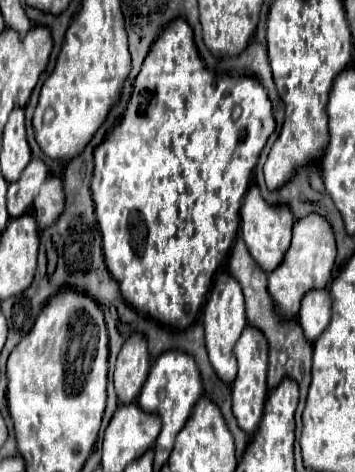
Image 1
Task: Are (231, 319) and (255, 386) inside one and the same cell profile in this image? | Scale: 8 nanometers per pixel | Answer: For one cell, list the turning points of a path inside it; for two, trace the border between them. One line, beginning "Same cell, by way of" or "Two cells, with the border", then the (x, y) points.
Two cells, with the border (231, 386), (236, 380), (238, 370), (235, 346), (238, 339), (242, 336), (244, 329), (249, 324)

